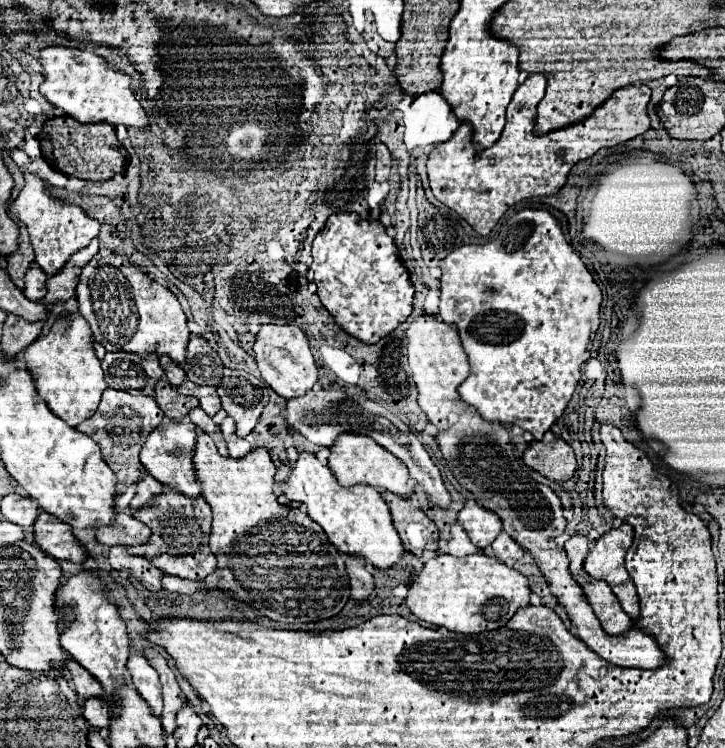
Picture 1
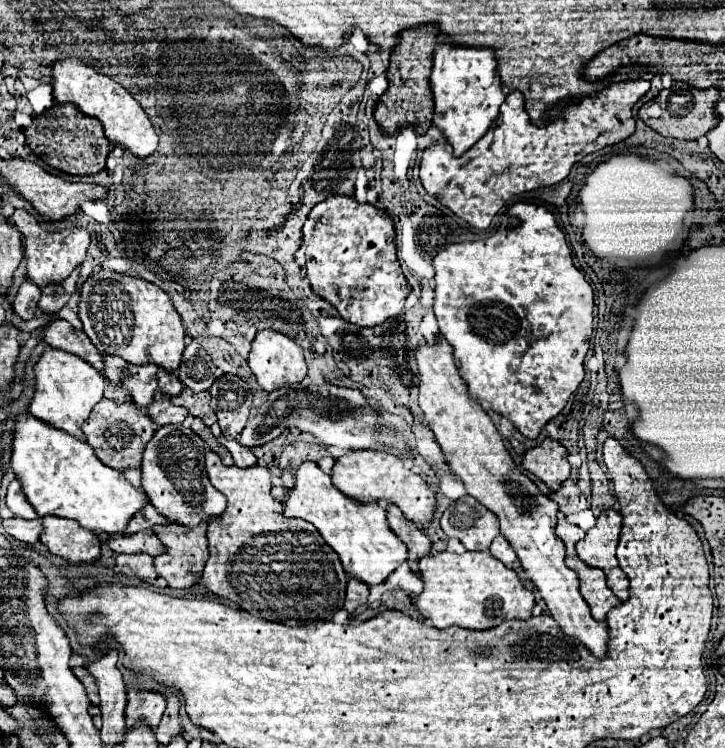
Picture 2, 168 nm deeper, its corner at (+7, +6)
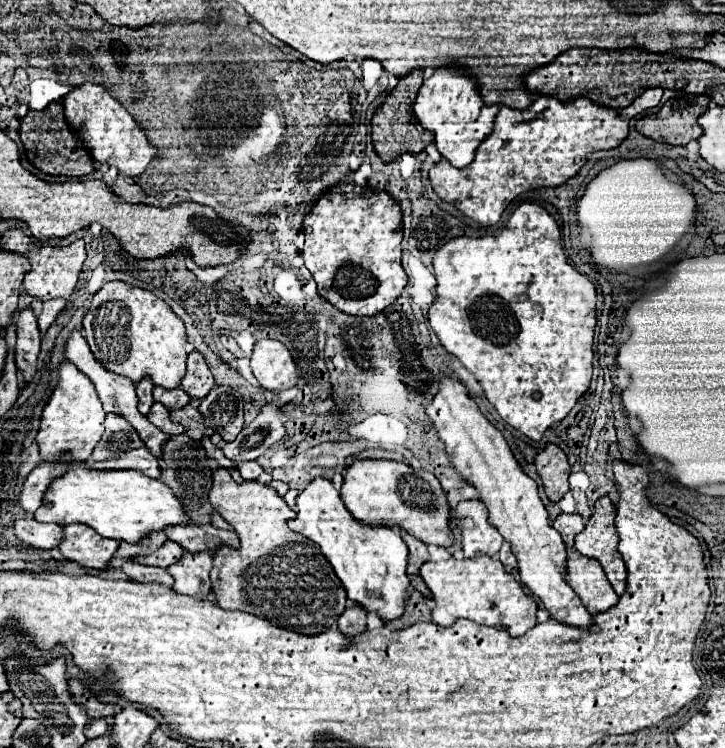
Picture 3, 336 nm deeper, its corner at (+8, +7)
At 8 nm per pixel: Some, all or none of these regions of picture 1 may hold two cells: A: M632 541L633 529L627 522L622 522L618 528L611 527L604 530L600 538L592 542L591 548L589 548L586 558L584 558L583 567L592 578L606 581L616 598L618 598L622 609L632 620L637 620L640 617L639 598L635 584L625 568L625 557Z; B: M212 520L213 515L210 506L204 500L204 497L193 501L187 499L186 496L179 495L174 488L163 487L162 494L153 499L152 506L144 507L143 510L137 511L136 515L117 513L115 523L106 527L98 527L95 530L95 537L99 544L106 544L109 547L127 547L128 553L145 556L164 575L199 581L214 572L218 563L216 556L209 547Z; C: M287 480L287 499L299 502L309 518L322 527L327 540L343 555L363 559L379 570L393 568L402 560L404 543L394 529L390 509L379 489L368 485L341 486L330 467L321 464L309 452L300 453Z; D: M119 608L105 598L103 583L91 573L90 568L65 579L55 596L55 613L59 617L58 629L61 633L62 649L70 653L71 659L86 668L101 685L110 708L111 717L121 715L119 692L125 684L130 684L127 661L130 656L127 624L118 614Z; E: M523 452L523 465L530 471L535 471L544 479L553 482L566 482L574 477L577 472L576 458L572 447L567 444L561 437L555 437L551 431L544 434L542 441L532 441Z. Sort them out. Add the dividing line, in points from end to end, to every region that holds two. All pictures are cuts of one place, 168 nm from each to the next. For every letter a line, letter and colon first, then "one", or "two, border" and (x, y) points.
A: one
B: two, border (136, 515), (149, 528), (149, 539), (143, 545), (127, 547)
C: one
D: one
E: one

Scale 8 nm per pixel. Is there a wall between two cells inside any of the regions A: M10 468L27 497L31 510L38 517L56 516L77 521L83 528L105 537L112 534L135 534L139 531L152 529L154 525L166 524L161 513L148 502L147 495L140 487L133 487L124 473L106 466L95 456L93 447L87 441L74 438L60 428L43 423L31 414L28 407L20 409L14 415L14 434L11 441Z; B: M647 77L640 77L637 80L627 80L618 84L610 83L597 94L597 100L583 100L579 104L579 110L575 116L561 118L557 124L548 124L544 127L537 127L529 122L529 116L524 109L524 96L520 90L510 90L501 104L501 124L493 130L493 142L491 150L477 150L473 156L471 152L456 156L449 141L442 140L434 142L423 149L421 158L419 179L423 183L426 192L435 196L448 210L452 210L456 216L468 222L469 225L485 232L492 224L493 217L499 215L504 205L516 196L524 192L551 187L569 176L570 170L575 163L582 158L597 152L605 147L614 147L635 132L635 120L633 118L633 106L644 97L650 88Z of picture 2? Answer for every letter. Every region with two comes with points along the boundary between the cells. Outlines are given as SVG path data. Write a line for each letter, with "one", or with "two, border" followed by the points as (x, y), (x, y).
A: two, border (147, 500), (142, 508), (126, 524), (124, 532)
B: one

